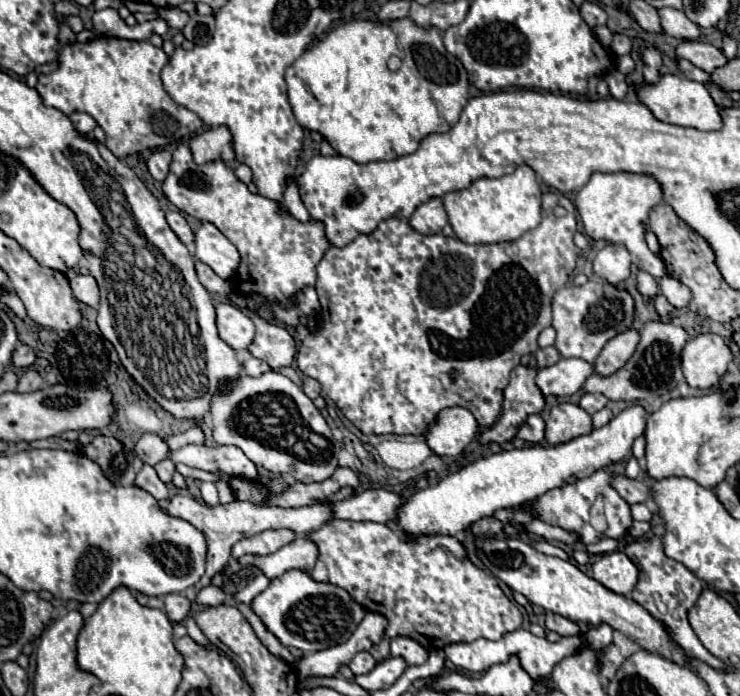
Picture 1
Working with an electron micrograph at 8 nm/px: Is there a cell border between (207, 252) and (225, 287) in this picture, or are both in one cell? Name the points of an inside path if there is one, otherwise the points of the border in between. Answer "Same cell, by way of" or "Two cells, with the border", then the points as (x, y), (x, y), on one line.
Two cells, with the border (194, 258), (197, 258), (199, 259), (199, 261), (205, 263), (205, 265), (208, 265), (219, 277), (222, 277), (226, 280), (231, 280)

